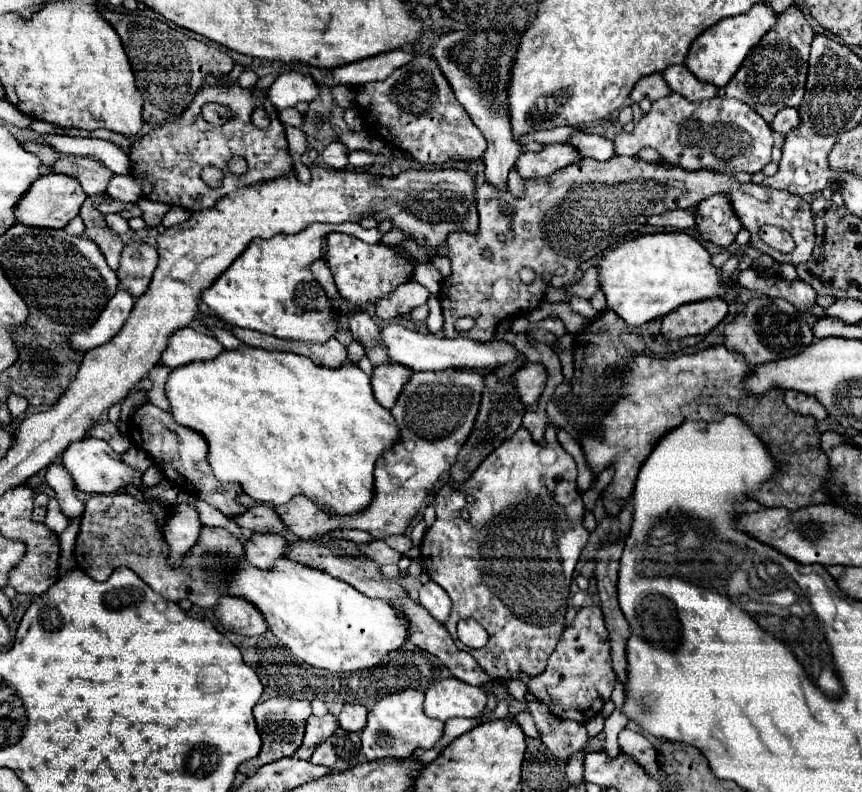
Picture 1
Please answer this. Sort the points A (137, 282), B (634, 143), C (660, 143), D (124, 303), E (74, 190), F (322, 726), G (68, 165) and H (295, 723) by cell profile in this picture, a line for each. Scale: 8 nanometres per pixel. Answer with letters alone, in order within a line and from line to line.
A
B C
D
E
F
G
H

